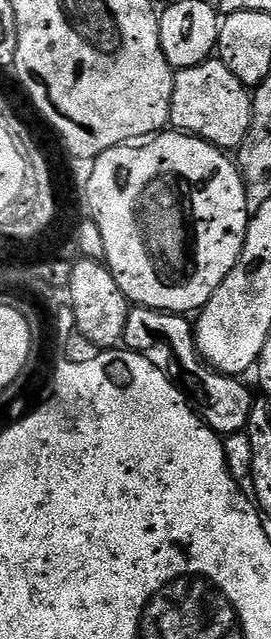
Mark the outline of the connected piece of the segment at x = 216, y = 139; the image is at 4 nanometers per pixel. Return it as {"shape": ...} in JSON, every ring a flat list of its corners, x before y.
{"shape":[[207,59,196,67,175,72,170,100,170,125,177,132,204,139,220,150,234,151,248,135,251,104,251,90,240,83,232,71,228,71,226,64,217,59]]}

